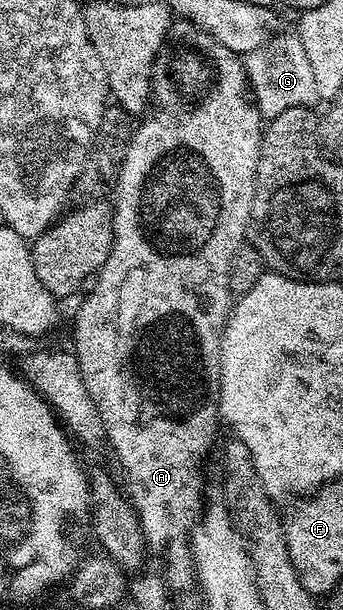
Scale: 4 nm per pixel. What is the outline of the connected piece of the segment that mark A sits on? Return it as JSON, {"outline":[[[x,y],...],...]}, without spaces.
{"outline":[[[175,19],[170,25],[170,34],[162,51],[158,53],[152,73],[152,104],[146,121],[133,129],[127,154],[119,170],[118,183],[112,188],[112,211],[114,213],[114,245],[104,262],[101,272],[93,281],[94,289],[82,300],[78,313],[74,316],[74,346],[72,353],[78,360],[84,386],[91,395],[92,402],[100,412],[100,419],[106,431],[108,448],[114,451],[118,464],[126,475],[125,491],[138,513],[139,522],[147,545],[166,548],[166,572],[164,579],[175,593],[193,589],[196,584],[194,560],[190,556],[190,534],[195,524],[202,518],[202,467],[206,455],[214,444],[220,429],[218,415],[218,375],[220,374],[220,350],[222,331],[230,316],[232,295],[230,296],[230,263],[238,252],[242,240],[247,239],[250,226],[250,211],[254,201],[258,151],[262,145],[264,117],[258,111],[254,93],[250,90],[250,79],[246,77],[246,65],[237,52],[228,50],[224,42],[216,42],[200,26],[190,20]]]}

